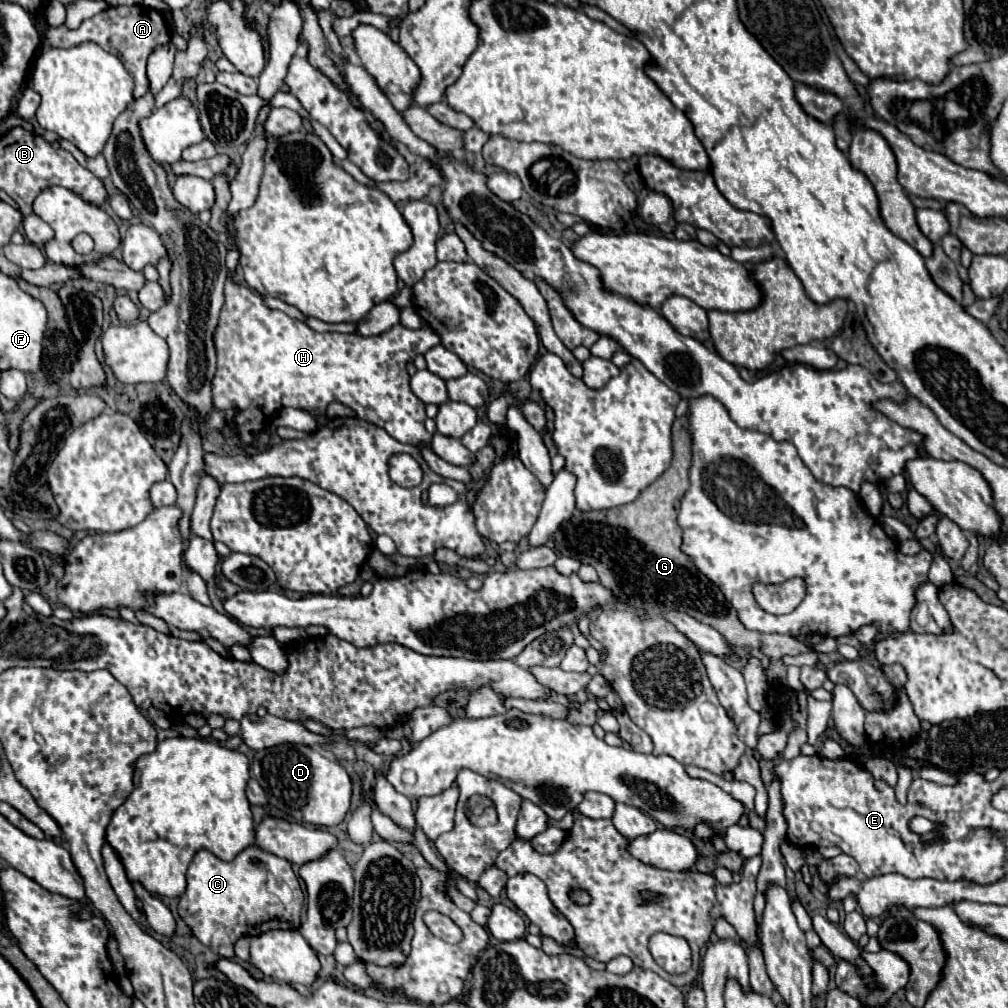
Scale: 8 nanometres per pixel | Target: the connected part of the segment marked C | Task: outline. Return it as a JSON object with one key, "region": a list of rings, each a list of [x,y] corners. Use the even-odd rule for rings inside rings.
{"region":[[[258,845],[246,847],[232,861],[222,861],[208,849],[202,849],[194,855],[186,881],[188,887],[180,897],[178,913],[192,933],[220,957],[232,957],[234,943],[242,935],[260,935],[270,929],[296,929],[300,925],[304,895],[292,863],[260,849]],[[268,873],[290,887],[294,895],[290,903],[282,903],[276,893],[268,891]]]}

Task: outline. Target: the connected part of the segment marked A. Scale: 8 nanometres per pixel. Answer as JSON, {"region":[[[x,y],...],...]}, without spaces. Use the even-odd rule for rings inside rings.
{"region":[[[132,5],[132,7],[110,7],[90,19],[84,19],[78,29],[68,29],[64,23],[58,27],[46,29],[46,43],[52,47],[72,47],[84,41],[92,41],[100,45],[104,51],[114,53],[122,59],[126,71],[132,75],[136,87],[134,87],[134,99],[140,99],[150,93],[150,81],[146,75],[146,59],[150,53],[162,45],[170,43],[170,27],[164,15],[156,9],[148,9],[144,5]]]}

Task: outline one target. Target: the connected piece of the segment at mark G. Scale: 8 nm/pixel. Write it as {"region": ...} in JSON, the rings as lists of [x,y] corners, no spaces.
{"region":[[[682,415],[672,425],[672,441],[674,441],[674,459],[672,465],[648,487],[640,497],[628,505],[578,513],[572,523],[564,523],[556,537],[556,549],[560,555],[576,557],[582,563],[590,563],[602,581],[608,585],[628,607],[648,611],[648,613],[664,613],[664,609],[680,609],[698,621],[714,627],[732,647],[760,647],[764,655],[772,659],[770,663],[770,681],[776,685],[786,685],[786,667],[782,665],[784,655],[800,655],[812,653],[814,649],[798,641],[790,635],[778,633],[756,633],[746,629],[736,609],[728,605],[722,591],[702,575],[692,559],[684,555],[682,545],[682,529],[676,521],[680,511],[680,501],[690,487],[690,465],[692,465],[692,437],[690,437],[690,417]]]}

